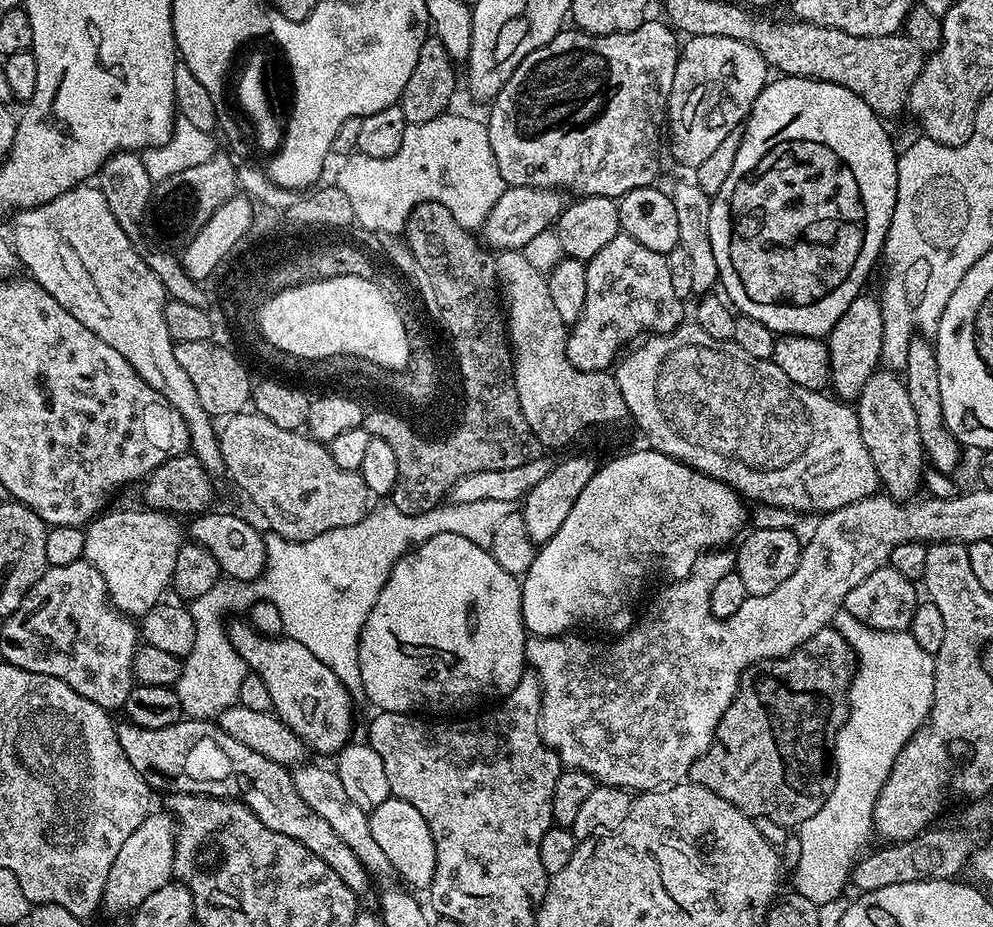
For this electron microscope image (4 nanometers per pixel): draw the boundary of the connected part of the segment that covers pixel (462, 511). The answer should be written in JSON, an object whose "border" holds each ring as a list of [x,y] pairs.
{"border":[[[478,501],[478,502],[462,502],[456,504],[453,502],[443,503],[439,508],[432,508],[429,512],[422,514],[402,514],[402,510],[398,510],[390,502],[384,504],[381,508],[373,507],[368,515],[362,517],[358,522],[354,522],[354,526],[346,526],[338,530],[326,530],[326,534],[318,534],[309,540],[284,540],[277,532],[269,531],[264,537],[264,545],[266,546],[266,566],[264,572],[257,580],[233,580],[231,578],[221,578],[215,586],[210,590],[206,590],[206,594],[202,594],[202,598],[191,601],[190,611],[194,618],[194,650],[190,650],[188,656],[183,657],[184,665],[177,678],[174,689],[177,694],[177,700],[180,703],[180,711],[188,718],[216,718],[224,708],[231,708],[238,701],[238,690],[242,686],[242,678],[249,675],[250,669],[246,661],[238,654],[238,650],[234,650],[234,646],[228,637],[226,620],[223,616],[231,617],[233,614],[247,613],[252,605],[258,603],[259,600],[266,602],[274,602],[274,606],[278,606],[278,614],[282,614],[282,622],[286,626],[287,639],[302,642],[302,646],[306,646],[306,650],[310,650],[310,654],[314,654],[314,658],[318,658],[318,662],[330,666],[330,670],[334,670],[334,674],[338,678],[338,682],[342,682],[342,686],[346,686],[349,692],[356,694],[363,689],[362,674],[360,673],[360,663],[358,662],[358,650],[360,649],[360,631],[364,629],[366,618],[370,614],[370,610],[374,610],[374,602],[378,602],[378,594],[382,594],[382,586],[386,586],[388,575],[392,572],[392,568],[397,562],[404,557],[404,553],[409,551],[413,546],[424,544],[430,538],[434,538],[438,534],[462,534],[462,538],[470,538],[470,542],[474,542],[478,546],[491,549],[492,539],[494,538],[494,530],[498,530],[498,522],[502,513],[505,511],[506,505],[498,501]]]}

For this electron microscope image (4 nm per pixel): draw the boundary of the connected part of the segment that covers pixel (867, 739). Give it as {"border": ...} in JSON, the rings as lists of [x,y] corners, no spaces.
{"border":[[[843,610],[836,616],[834,627],[840,631],[842,638],[846,638],[856,656],[852,682],[848,686],[848,718],[834,741],[834,779],[830,794],[826,802],[822,802],[822,810],[818,810],[818,814],[798,825],[800,857],[794,865],[794,891],[821,906],[827,906],[831,900],[839,898],[844,883],[849,883],[856,861],[869,847],[867,844],[874,840],[872,819],[878,794],[904,744],[926,723],[934,702],[934,656],[922,649],[908,630],[874,630]]]}

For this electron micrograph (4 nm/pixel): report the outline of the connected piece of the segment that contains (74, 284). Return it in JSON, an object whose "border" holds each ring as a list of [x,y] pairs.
{"border":[[[77,186],[63,192],[58,198],[54,198],[45,204],[39,204],[33,208],[19,209],[11,217],[12,232],[10,239],[13,248],[16,249],[17,261],[22,265],[29,277],[41,284],[56,299],[61,306],[86,330],[98,334],[106,346],[114,346],[126,362],[135,370],[141,378],[147,382],[158,394],[167,398],[169,404],[173,404],[182,414],[182,418],[188,427],[188,442],[191,455],[202,462],[207,472],[220,474],[224,472],[224,459],[220,449],[220,437],[214,418],[202,406],[198,398],[198,390],[194,390],[194,382],[190,382],[186,370],[178,366],[176,357],[176,344],[170,338],[170,330],[166,330],[164,321],[164,305],[166,293],[158,274],[144,261],[141,249],[130,242],[130,238],[118,226],[114,214],[110,214],[110,205],[101,194],[99,187]]]}

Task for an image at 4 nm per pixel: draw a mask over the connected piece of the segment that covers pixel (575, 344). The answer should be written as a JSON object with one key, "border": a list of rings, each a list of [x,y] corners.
{"border":[[[623,234],[618,235],[603,250],[598,250],[592,260],[587,261],[586,298],[580,317],[571,325],[566,342],[566,358],[570,358],[570,362],[578,366],[578,370],[609,371],[621,353],[645,334],[673,332],[685,323],[684,307],[685,301],[680,300],[678,294],[674,294],[670,266],[666,266],[665,253],[646,250],[642,242],[634,242],[634,238]]]}

